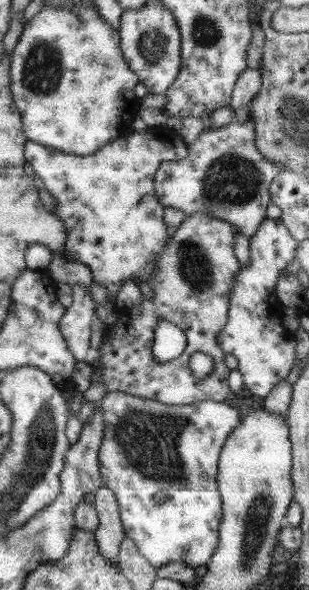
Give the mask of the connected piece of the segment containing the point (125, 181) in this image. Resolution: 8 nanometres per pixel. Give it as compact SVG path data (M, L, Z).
M162 126L123 134L88 156L66 154L31 140L24 143L24 156L30 172L43 180L46 190L57 202L53 214L64 223L68 233L64 254L71 256L71 260L87 264L93 280L106 285L113 301L125 280L136 278L146 282L155 273L157 260L170 237L163 217L164 206L156 200L154 175L162 162L178 161L186 158L187 154L187 144L179 132Z

